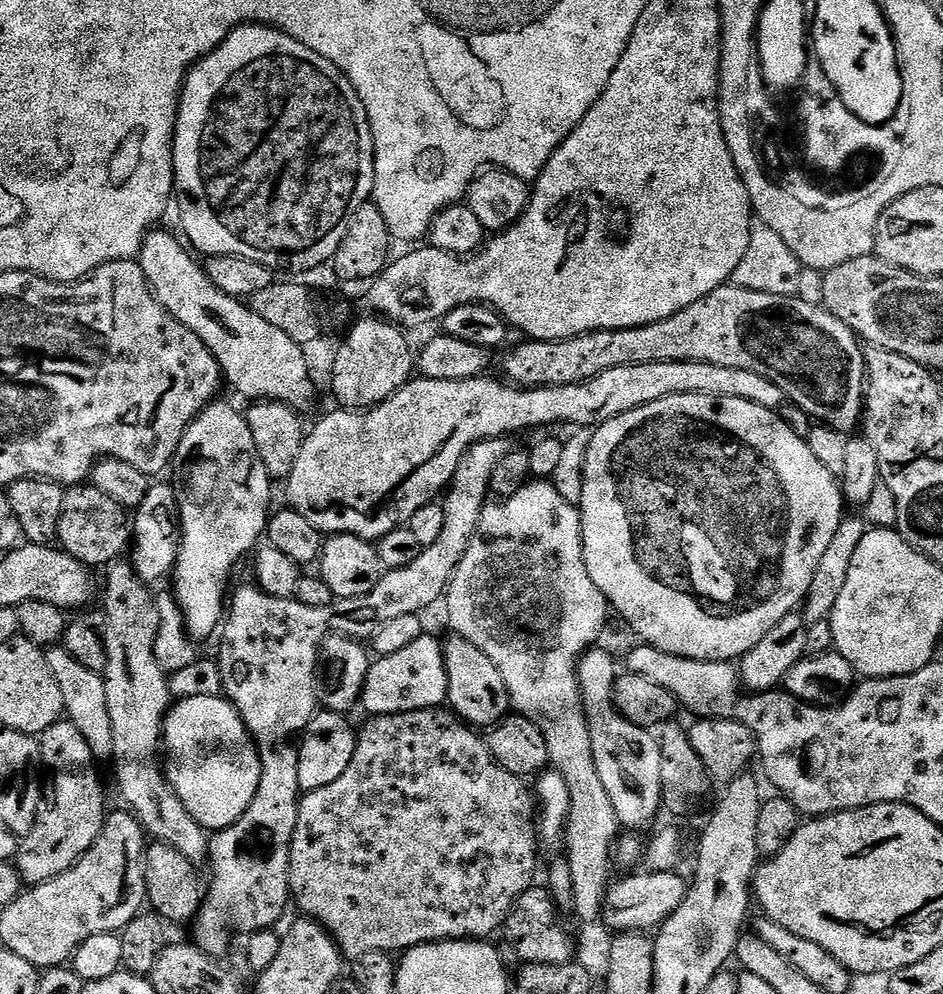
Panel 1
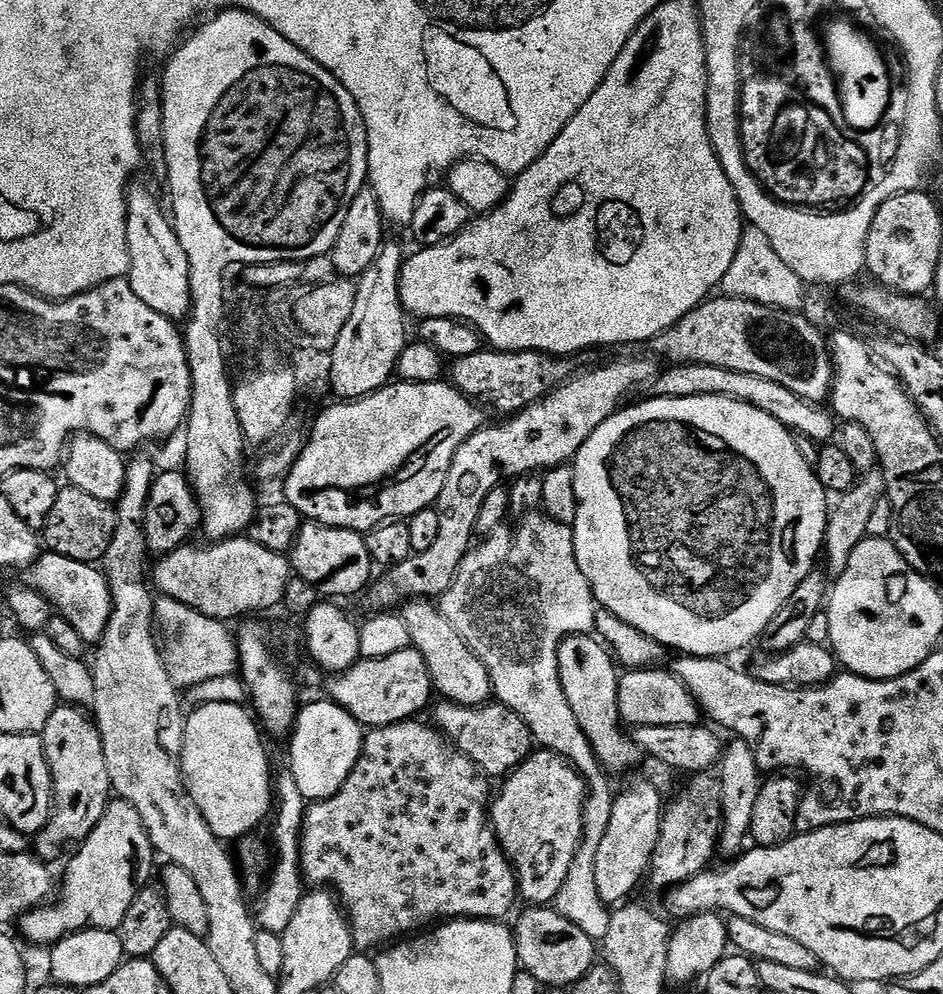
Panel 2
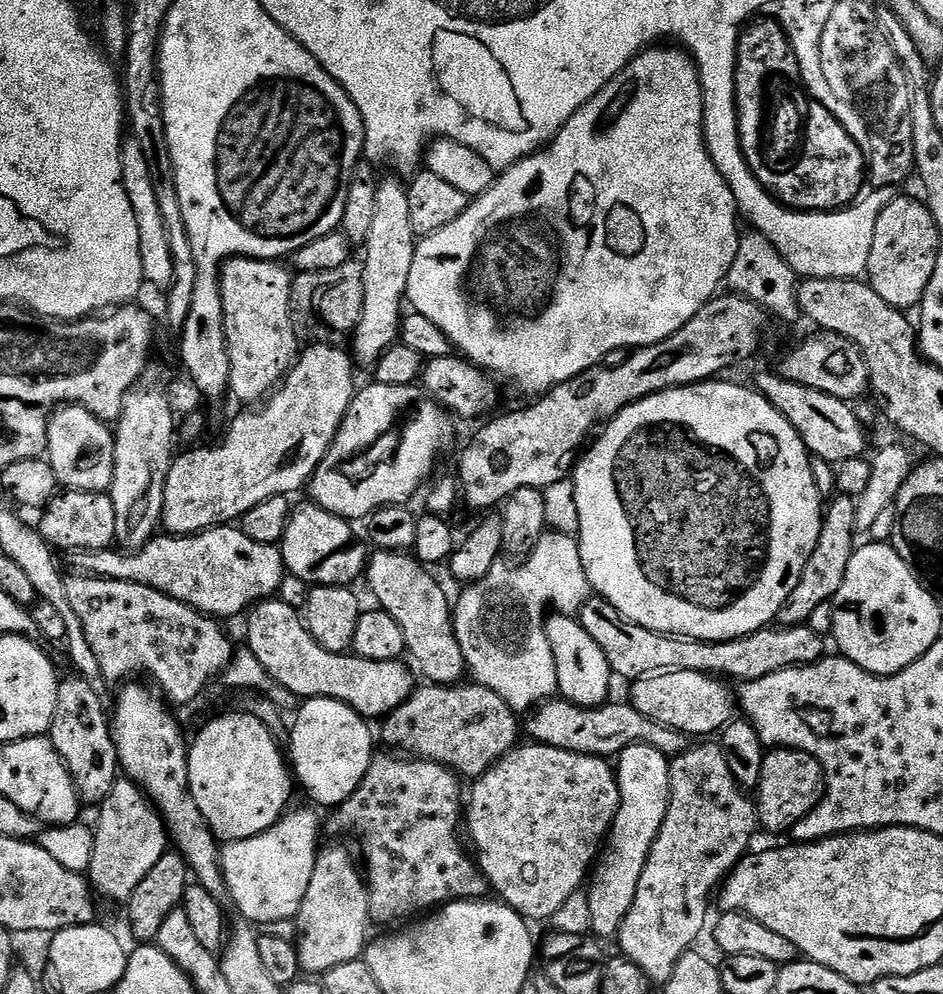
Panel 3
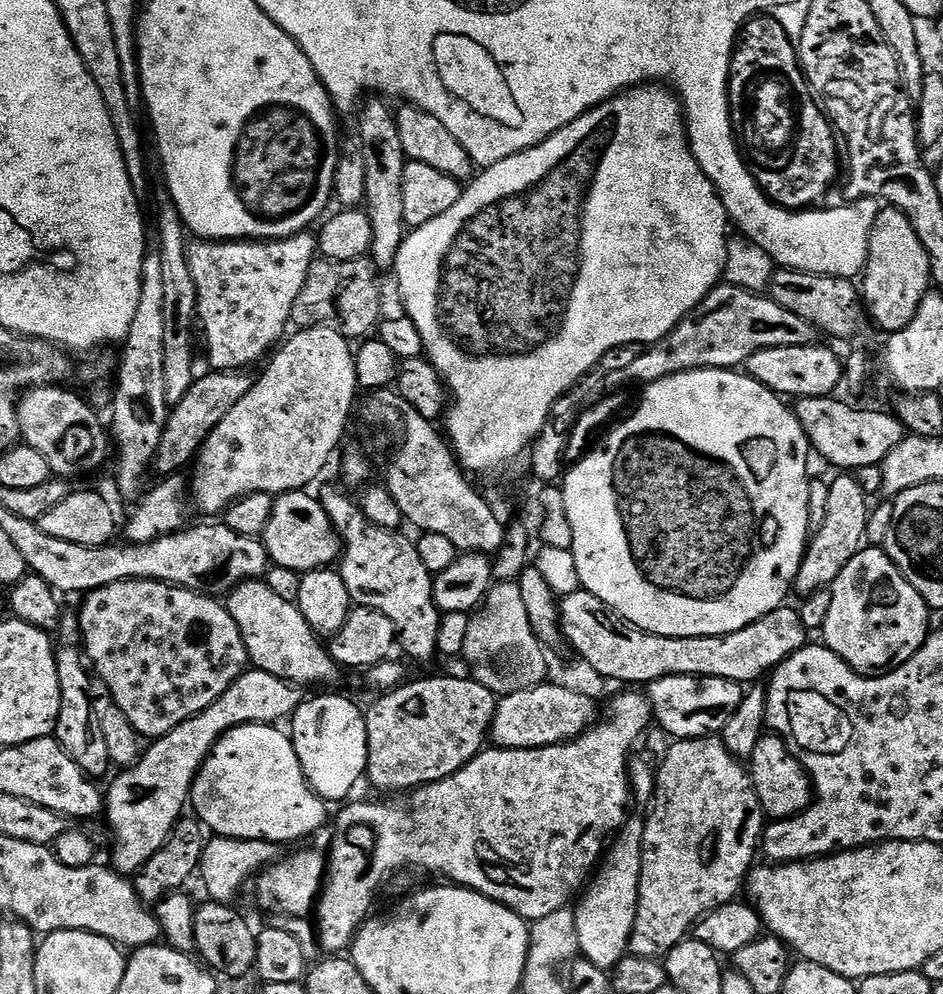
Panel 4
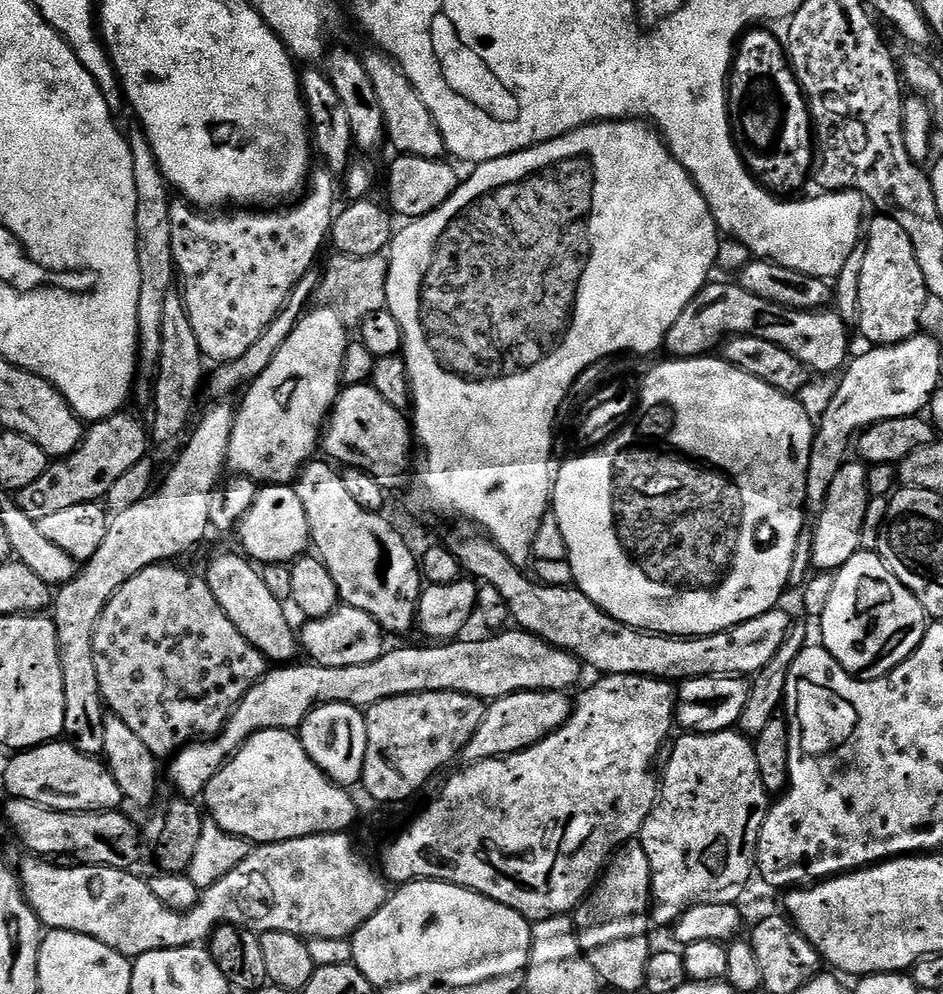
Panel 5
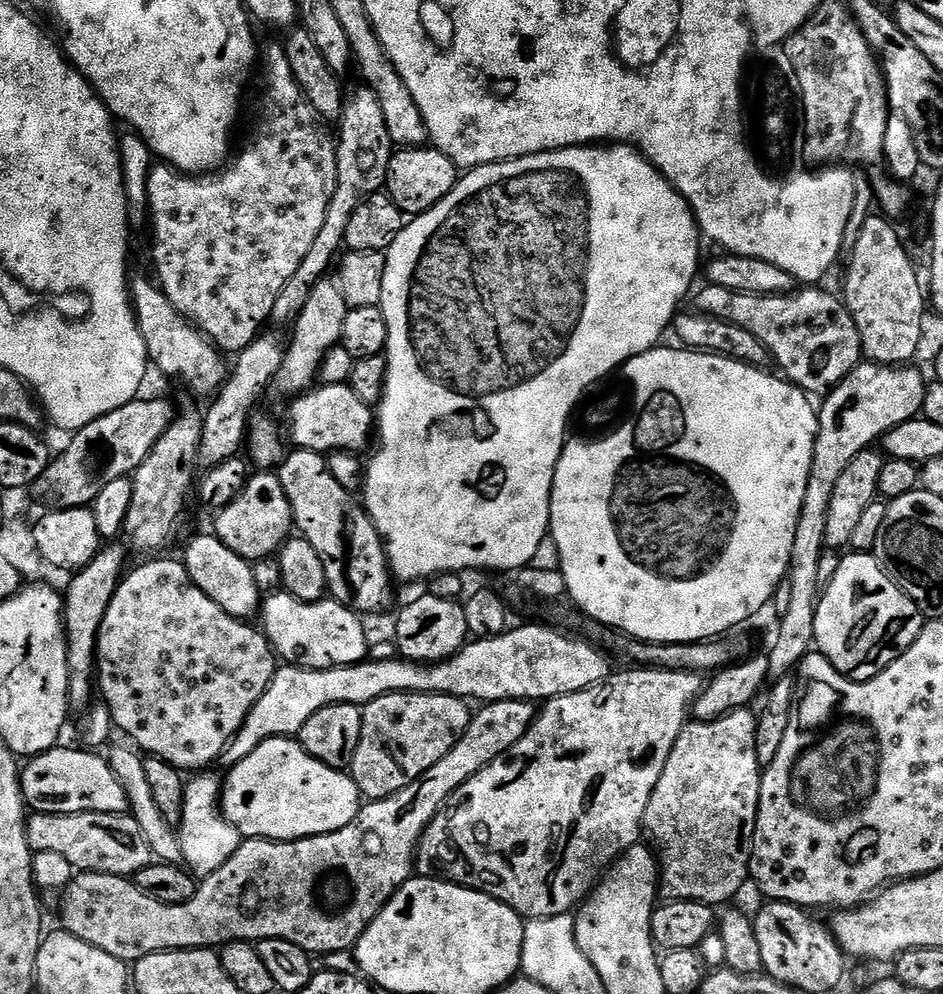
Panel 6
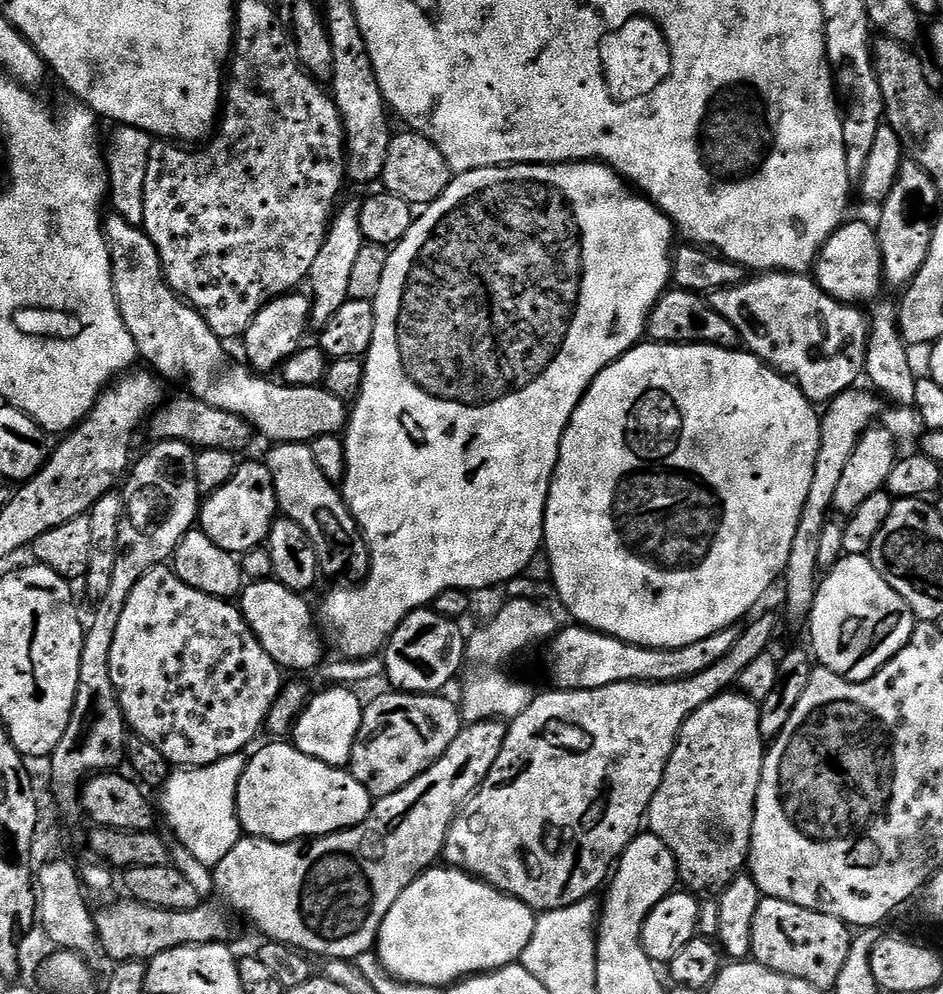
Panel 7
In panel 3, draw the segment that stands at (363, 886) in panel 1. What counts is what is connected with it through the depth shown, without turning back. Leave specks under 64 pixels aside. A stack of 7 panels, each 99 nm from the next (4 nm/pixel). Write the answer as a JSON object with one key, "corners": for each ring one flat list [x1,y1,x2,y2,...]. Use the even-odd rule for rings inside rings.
{"corners":[[373,755,366,770,366,778,362,778,358,790,354,790,354,794,350,794,350,798,346,798,346,802,342,802,331,813,334,831,357,832,364,843,362,860,366,865,368,914,375,923,377,920,380,924,396,924,407,916,419,917,454,900,482,900,490,892,487,878,481,874,475,859,466,851,462,839,461,777,439,762,419,758,403,759]]}

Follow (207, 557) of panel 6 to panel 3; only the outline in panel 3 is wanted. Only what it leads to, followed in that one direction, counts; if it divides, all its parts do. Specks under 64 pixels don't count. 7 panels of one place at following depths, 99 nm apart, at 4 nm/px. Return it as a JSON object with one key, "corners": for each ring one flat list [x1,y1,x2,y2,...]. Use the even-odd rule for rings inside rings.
{"corners":[[278,598,252,605,246,619,246,647,252,651,254,658,258,658,258,662,262,662,262,666,266,666,274,682,286,686,286,690,298,698,337,700,350,706,365,720,375,722,398,710,398,706,405,704,414,690,413,669,403,659,378,662,355,654,322,650,322,646,314,642,303,615]]}

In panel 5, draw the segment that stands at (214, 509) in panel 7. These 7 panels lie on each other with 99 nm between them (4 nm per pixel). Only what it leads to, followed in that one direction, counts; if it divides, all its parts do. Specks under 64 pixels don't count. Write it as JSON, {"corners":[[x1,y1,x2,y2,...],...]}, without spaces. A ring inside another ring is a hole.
{"corners":[[270,484,261,487,254,498,254,506,246,510,240,519,238,537,243,555,257,565,287,564,300,559,309,551,312,543,310,522,306,518,306,506,298,498,292,484]]}

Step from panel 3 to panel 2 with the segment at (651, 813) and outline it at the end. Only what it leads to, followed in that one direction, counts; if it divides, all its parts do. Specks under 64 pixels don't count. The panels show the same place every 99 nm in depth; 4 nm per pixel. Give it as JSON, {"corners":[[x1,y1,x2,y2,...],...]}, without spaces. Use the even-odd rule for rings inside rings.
{"corners":[[636,780,624,793,619,793,616,796,616,801,614,802,614,810,610,814,610,826,606,826,606,834,602,838,601,844,598,846,598,858,594,858,594,880,598,882,598,892,602,898,602,902,605,906,619,906,629,899,628,896,636,887,640,884,640,879,647,877,649,875,652,866,652,855,654,850,658,846,658,838,660,837,660,821,662,819,662,804,660,808,660,792,651,784,648,780]]}

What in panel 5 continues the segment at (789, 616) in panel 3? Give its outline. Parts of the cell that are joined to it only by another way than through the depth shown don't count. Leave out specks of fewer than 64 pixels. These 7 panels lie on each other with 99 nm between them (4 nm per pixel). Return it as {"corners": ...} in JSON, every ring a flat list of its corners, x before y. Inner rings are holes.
{"corners":[[845,462,830,482,826,502,818,510,816,529,812,532,812,564,820,574,834,574,856,552,861,551,862,526,868,509,868,468,863,463]]}

